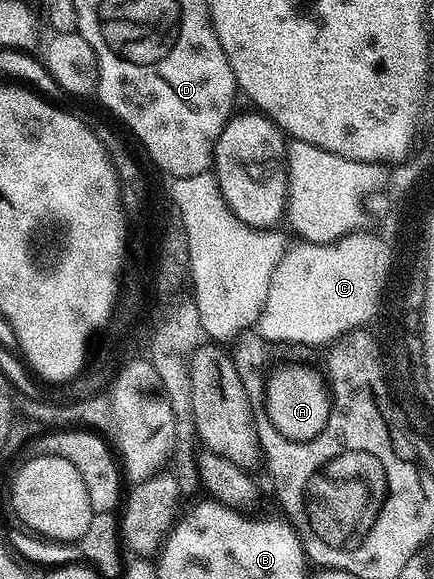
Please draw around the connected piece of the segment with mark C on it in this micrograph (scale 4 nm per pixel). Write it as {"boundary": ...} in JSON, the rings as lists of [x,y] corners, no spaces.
{"boundary":[[[358,230],[333,244],[298,243],[292,247],[271,276],[270,290],[255,325],[262,340],[276,344],[332,345],[349,332],[366,327],[365,316],[377,304],[389,252],[384,242]]]}

